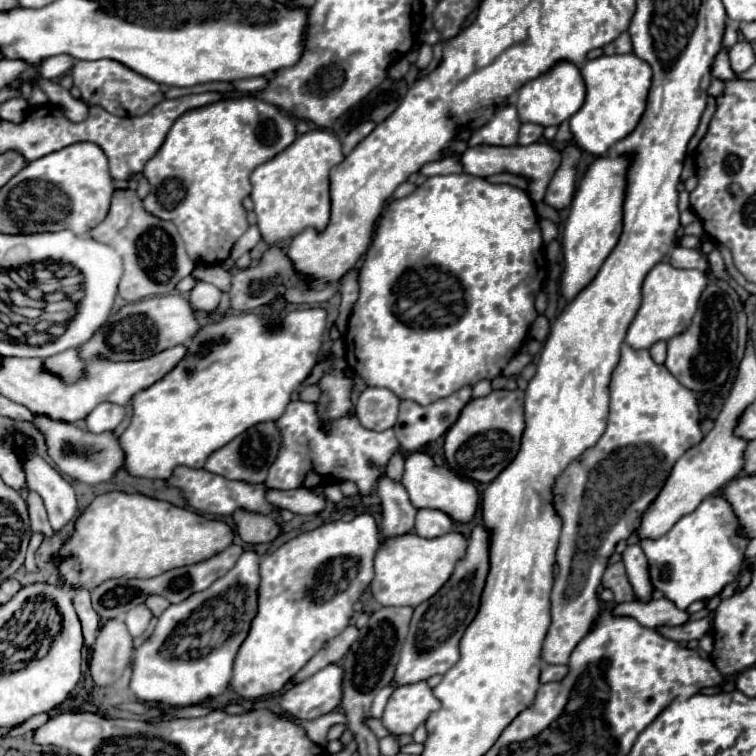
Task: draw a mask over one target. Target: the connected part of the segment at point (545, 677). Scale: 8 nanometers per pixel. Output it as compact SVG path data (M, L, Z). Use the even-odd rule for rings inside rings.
M551 664L541 672L541 682L553 682L553 680L561 680L565 678L565 674L569 672L567 664Z

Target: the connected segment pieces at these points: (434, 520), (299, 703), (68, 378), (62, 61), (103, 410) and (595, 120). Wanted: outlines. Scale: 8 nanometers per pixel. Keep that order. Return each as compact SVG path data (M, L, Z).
M419 510L415 518L415 532L421 538L437 538L453 530L453 520L441 510Z
M329 664L309 680L289 688L281 698L281 708L303 720L315 720L341 702L343 670L337 664Z
M77 348L65 350L61 354L49 356L43 360L43 370L47 370L49 374L59 376L65 384L75 384L77 380L81 380L85 376L85 368L87 368L89 360L83 360L79 356Z
M57 54L57 56L51 56L47 58L41 66L39 66L39 72L43 78L47 80L55 80L55 78L61 78L63 74L67 74L75 64L75 58L69 56L69 54Z
M103 402L99 404L87 418L85 424L91 432L107 432L115 430L125 418L125 408L113 402Z
M635 54L621 56L599 56L595 60L587 60L581 66L581 76L587 86L585 104L569 118L569 128L573 134L573 142L597 156L603 156L615 142L625 138L645 112L645 102L651 86L651 68L645 60Z

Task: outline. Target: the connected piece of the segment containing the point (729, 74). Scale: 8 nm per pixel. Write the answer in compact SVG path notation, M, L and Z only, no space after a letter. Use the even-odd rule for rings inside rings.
M725 50L719 52L715 64L713 64L713 76L721 78L721 80L737 80L737 76L733 74L731 66L729 66L729 56Z

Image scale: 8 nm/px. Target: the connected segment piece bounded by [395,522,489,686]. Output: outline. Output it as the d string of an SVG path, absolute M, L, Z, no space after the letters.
M483 522L471 530L471 538L467 544L465 556L455 564L451 578L423 604L415 608L409 636L401 650L401 660L395 670L397 684L415 684L431 678L433 674L445 674L457 660L459 640L477 614L481 604L481 592L489 574L489 530L485 530Z

